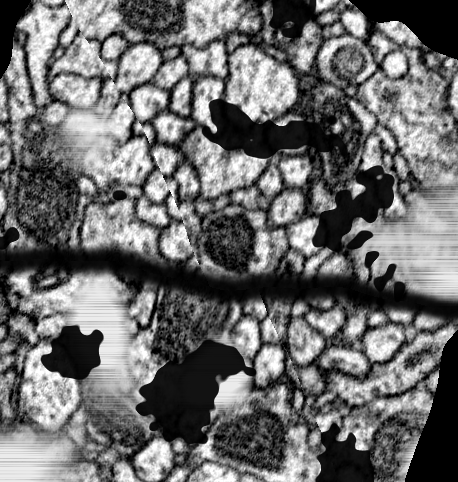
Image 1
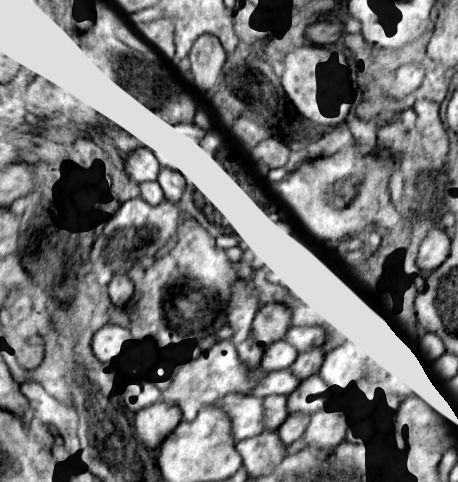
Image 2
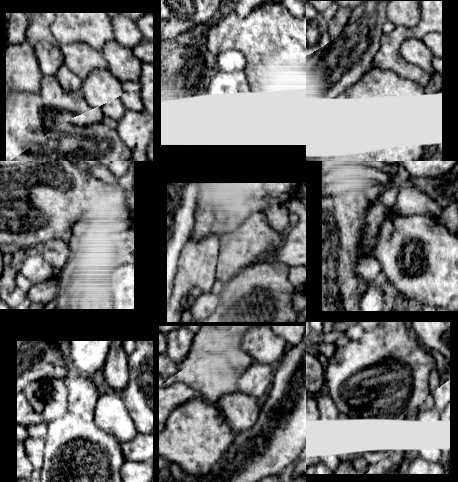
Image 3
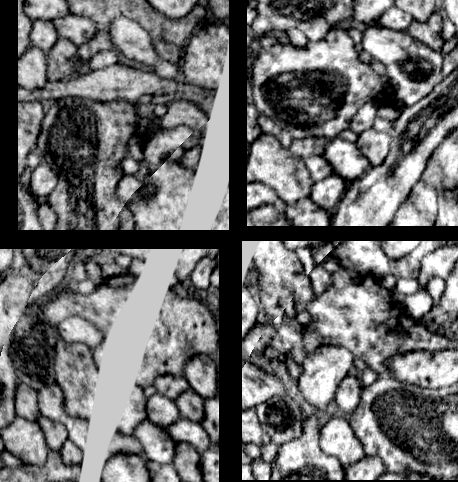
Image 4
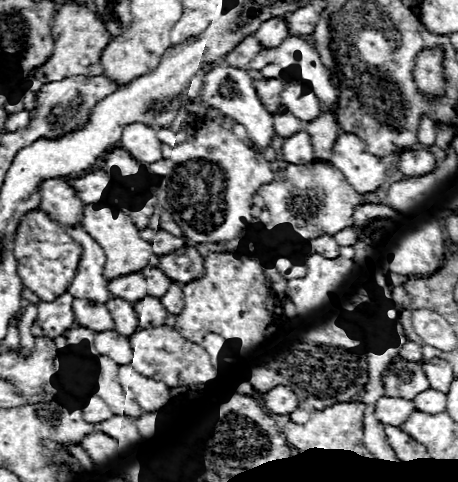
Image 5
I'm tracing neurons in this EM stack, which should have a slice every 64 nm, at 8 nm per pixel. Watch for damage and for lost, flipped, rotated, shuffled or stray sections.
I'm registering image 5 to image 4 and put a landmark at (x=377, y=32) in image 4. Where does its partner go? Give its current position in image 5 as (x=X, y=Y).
(x=270, y=137)

